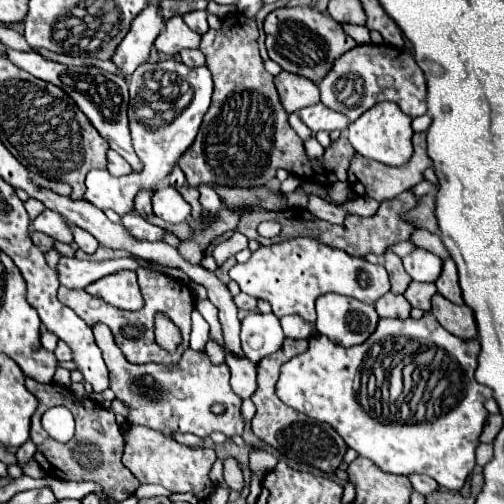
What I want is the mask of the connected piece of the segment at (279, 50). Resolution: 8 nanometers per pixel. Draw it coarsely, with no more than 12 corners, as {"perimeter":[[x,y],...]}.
{"perimeter":[[312,7],[264,21],[268,57],[320,83],[358,43]]}

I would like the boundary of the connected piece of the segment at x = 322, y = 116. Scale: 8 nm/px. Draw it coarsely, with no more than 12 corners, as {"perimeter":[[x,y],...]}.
{"perimeter":[[316,103],[298,111],[314,131],[346,129],[348,117]]}

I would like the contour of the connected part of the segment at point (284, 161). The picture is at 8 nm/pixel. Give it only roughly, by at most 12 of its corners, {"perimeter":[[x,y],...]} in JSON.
{"perimeter":[[256,19],[202,35],[214,79],[190,187],[306,175]]}

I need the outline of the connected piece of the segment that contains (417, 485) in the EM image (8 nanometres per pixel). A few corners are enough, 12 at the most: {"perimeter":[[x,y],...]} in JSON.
{"perimeter":[[412,473],[412,487],[422,495],[438,489],[432,477]]}

